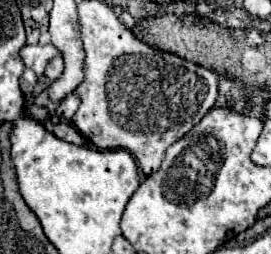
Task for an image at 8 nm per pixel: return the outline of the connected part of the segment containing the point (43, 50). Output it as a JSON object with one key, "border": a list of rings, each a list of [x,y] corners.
{"border":[[[37,44],[37,46],[25,46],[21,50],[21,58],[23,58],[25,66],[31,68],[35,74],[43,72],[43,68],[47,66],[47,62],[51,58],[55,58],[55,56],[61,56],[61,52],[53,44],[45,44],[45,46],[41,46],[41,44]]]}

